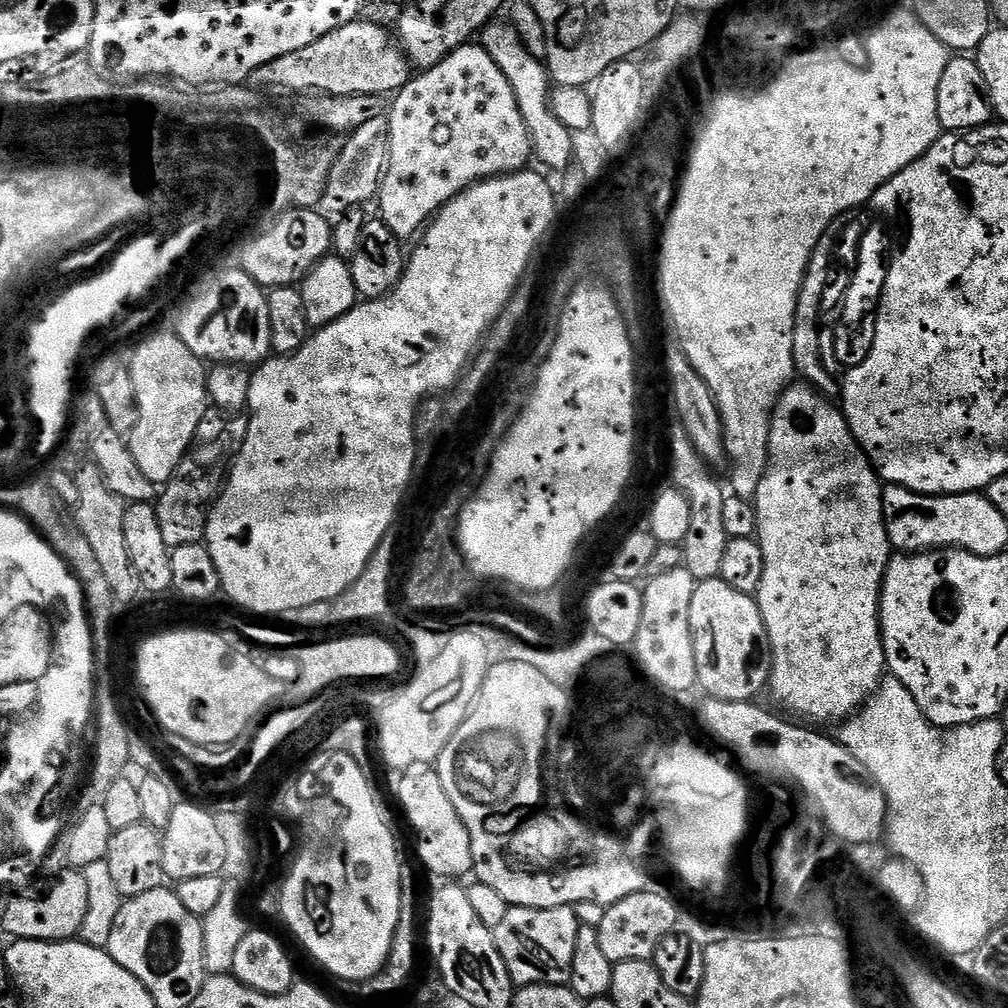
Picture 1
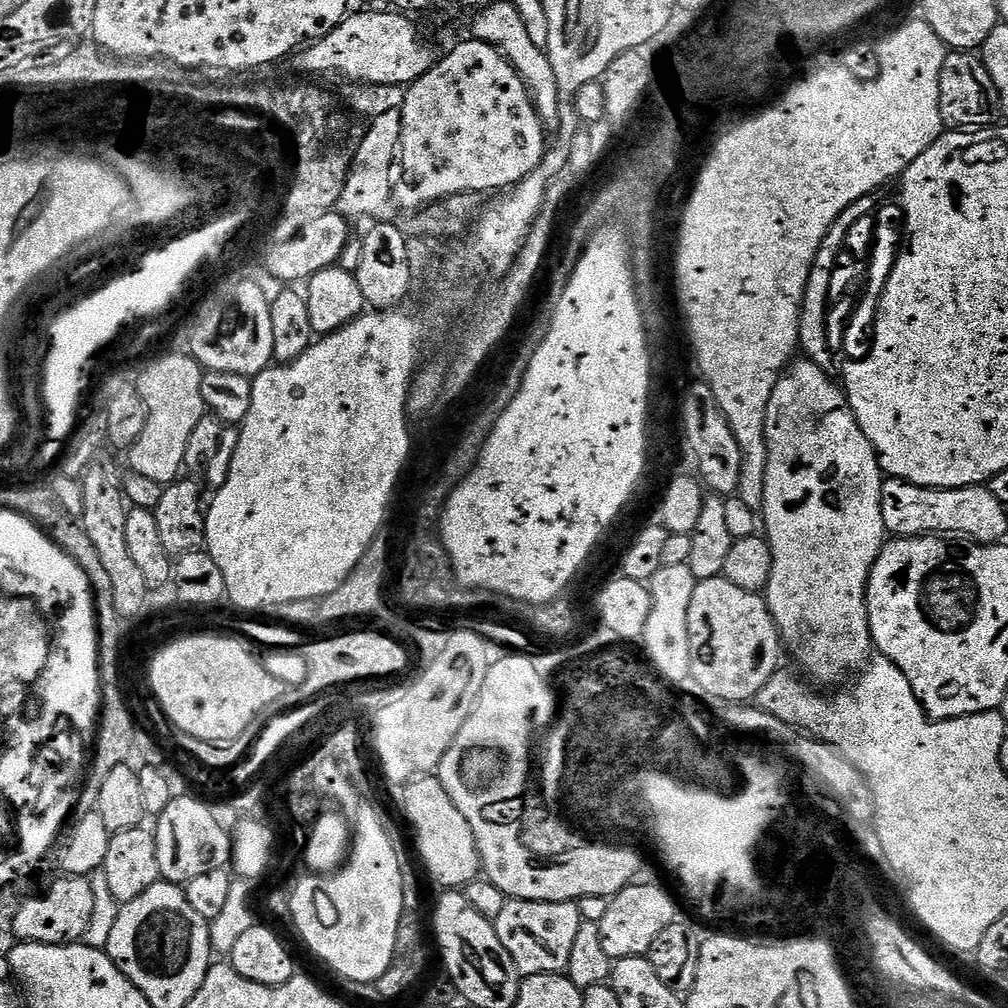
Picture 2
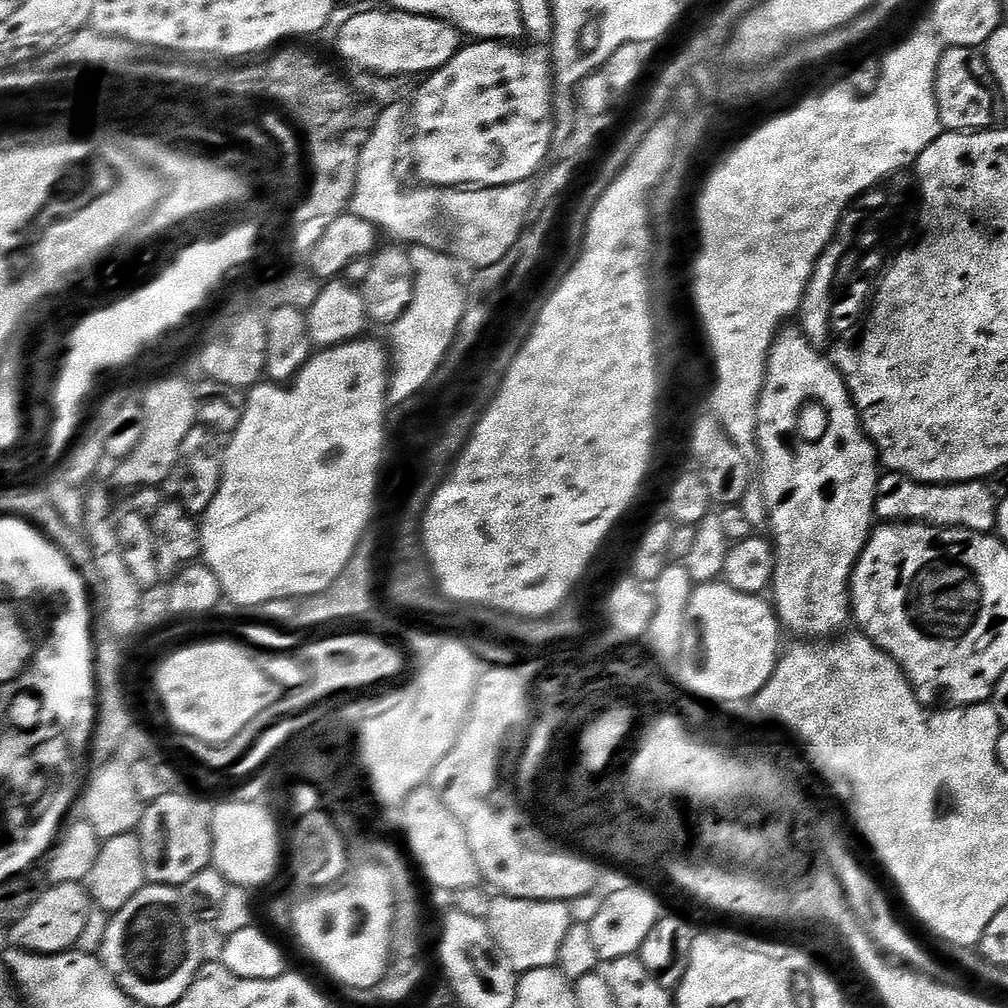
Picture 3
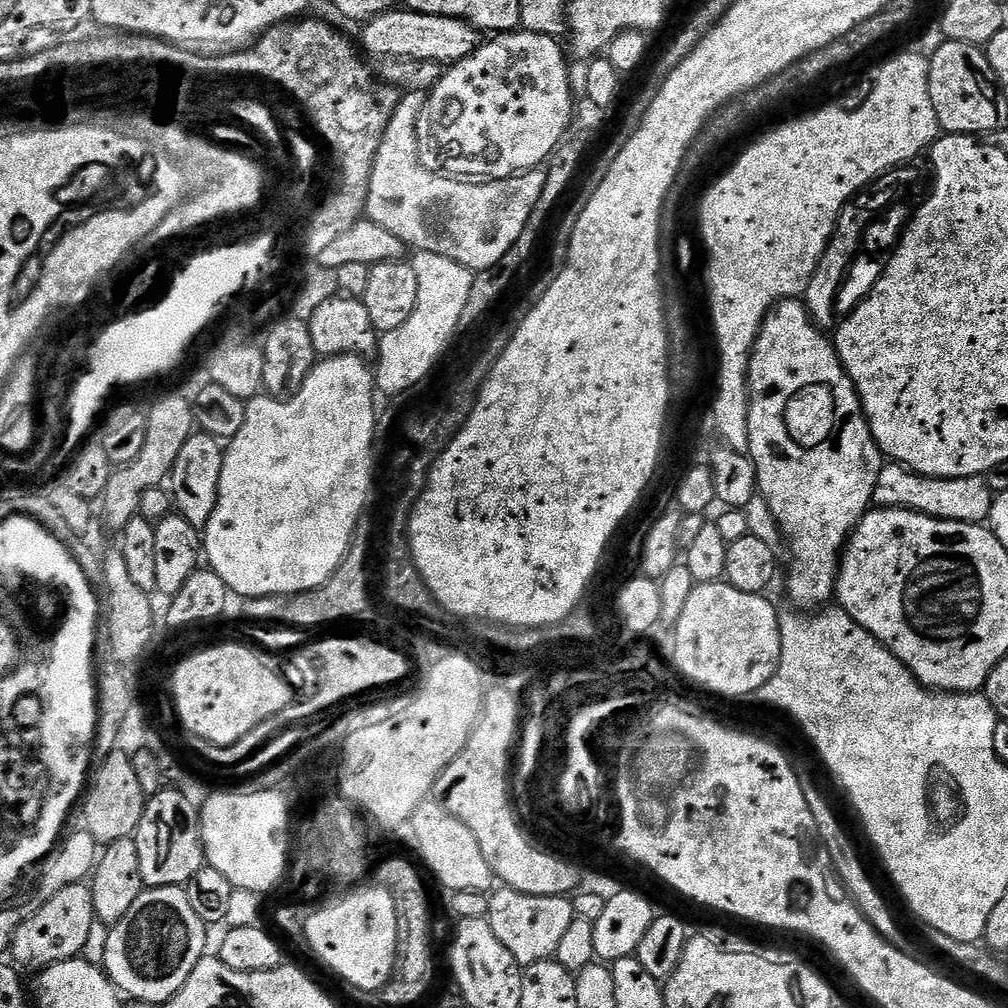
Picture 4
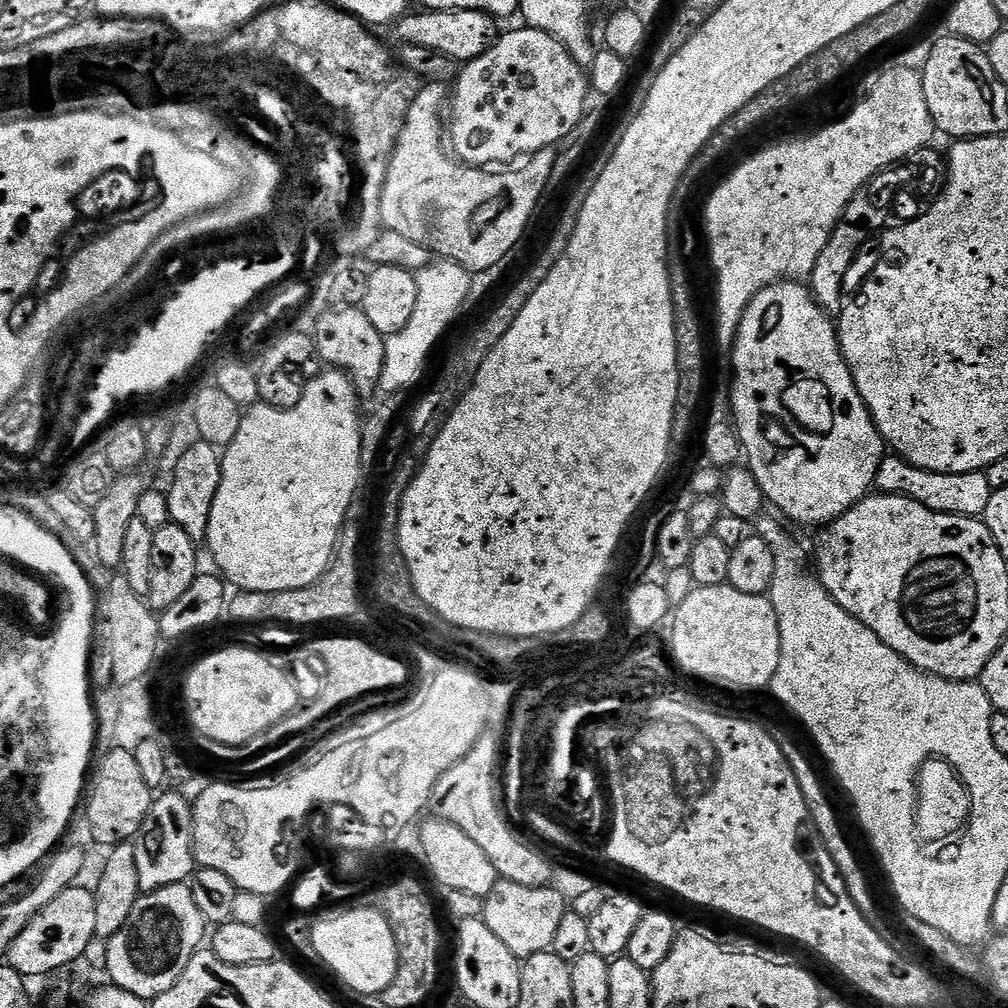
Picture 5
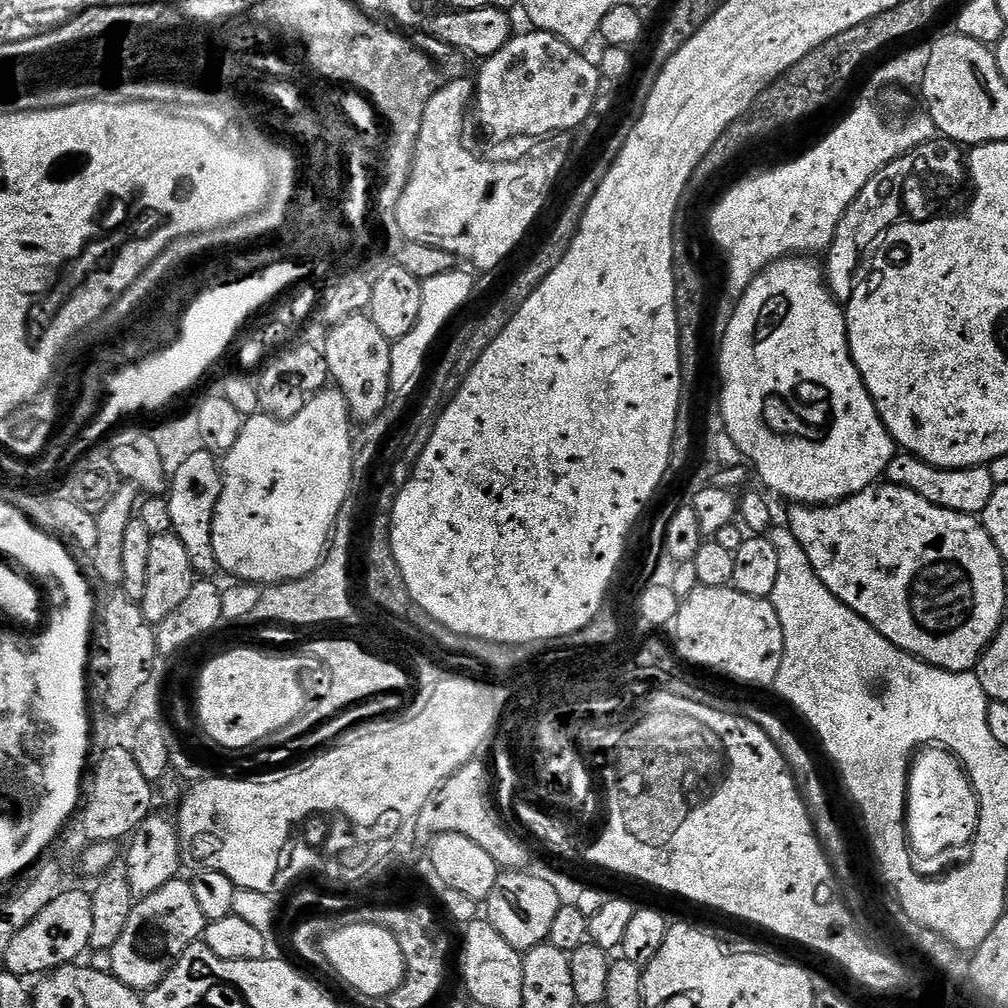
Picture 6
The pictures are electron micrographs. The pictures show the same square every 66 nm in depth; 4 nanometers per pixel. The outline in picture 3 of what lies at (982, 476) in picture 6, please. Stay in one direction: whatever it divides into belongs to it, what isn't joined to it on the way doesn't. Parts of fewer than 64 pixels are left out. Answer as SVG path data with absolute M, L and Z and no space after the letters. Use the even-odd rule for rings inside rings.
M885 471L876 483L876 516L884 522L934 524L938 528L965 528L991 533L996 527L998 501L987 483L920 484L909 476Z

